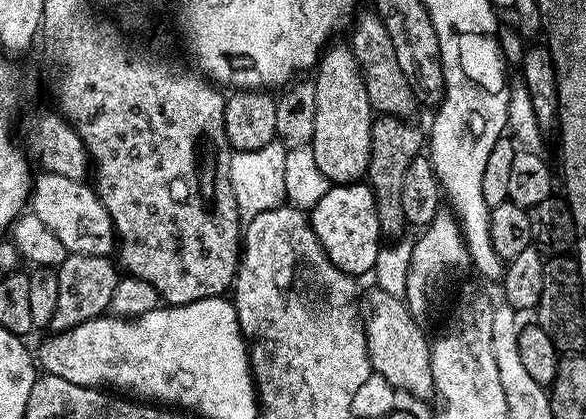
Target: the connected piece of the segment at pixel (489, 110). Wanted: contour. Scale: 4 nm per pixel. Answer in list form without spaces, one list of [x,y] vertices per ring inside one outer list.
[[[487,78],[487,86],[483,82],[471,82],[471,86],[455,86],[455,82],[443,82],[443,99],[437,104],[439,110],[435,119],[431,122],[431,134],[429,130],[429,157],[435,176],[438,178],[438,187],[442,197],[449,205],[450,213],[455,215],[460,230],[463,231],[463,239],[467,245],[467,251],[471,257],[471,266],[483,278],[498,283],[503,277],[505,262],[499,258],[493,248],[493,240],[490,239],[490,214],[492,207],[485,204],[485,196],[481,196],[481,176],[485,174],[485,160],[489,160],[489,151],[493,144],[504,137],[508,129],[507,113],[509,112],[510,98],[513,90],[508,86],[495,86],[491,78]]]

